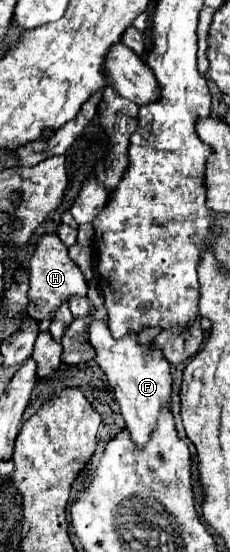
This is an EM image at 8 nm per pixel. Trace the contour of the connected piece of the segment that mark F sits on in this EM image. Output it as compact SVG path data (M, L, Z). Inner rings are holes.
M92 321L88 327L88 341L96 349L96 363L106 373L114 395L120 403L122 417L126 421L126 429L132 437L132 441L142 449L152 433L156 431L158 415L162 413L162 407L172 409L172 375L170 375L170 363L162 357L162 353L150 351L148 347L140 345L136 341L136 335L114 339L110 335L110 329L102 321Z

